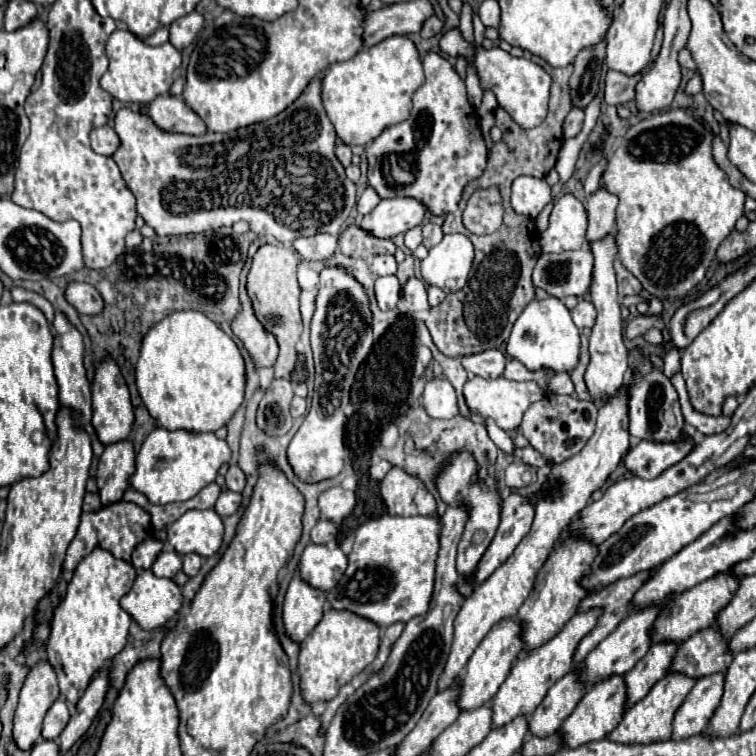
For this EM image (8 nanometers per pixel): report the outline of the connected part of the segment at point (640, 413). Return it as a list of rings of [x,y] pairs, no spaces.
[[[631,349],[631,379],[627,383],[627,407],[629,407],[629,433],[637,439],[651,439],[651,441],[675,441],[683,431],[683,415],[679,409],[679,397],[675,387],[671,385],[669,377],[659,371],[653,361],[641,351]]]

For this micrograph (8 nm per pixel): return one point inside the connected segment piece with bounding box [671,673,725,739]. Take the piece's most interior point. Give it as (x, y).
(694, 715)

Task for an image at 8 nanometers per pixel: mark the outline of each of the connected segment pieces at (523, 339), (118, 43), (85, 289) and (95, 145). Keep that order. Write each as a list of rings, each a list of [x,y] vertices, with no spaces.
[[[533,299],[513,325],[511,337],[507,341],[507,353],[527,365],[531,371],[541,367],[549,367],[557,373],[569,371],[579,361],[579,329],[575,327],[567,307],[559,299]]]
[[[113,31],[107,41],[109,69],[101,77],[101,87],[115,99],[123,103],[147,105],[157,95],[167,95],[175,81],[175,71],[181,65],[181,53],[171,45],[163,43],[159,47],[149,47],[137,39],[131,31]]]
[[[71,283],[65,289],[65,297],[81,315],[99,315],[99,313],[103,313],[103,307],[105,307],[103,297],[89,283]]]
[[[109,125],[95,127],[91,131],[91,149],[95,153],[99,153],[99,155],[113,155],[117,147],[119,147],[119,137]]]

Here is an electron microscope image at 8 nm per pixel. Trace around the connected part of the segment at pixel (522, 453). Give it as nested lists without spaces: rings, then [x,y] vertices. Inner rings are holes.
[[[525,447],[525,449],[515,449],[515,459],[531,465],[531,467],[545,467],[547,459],[543,459],[543,455],[539,455],[539,451],[535,451],[533,447]]]

